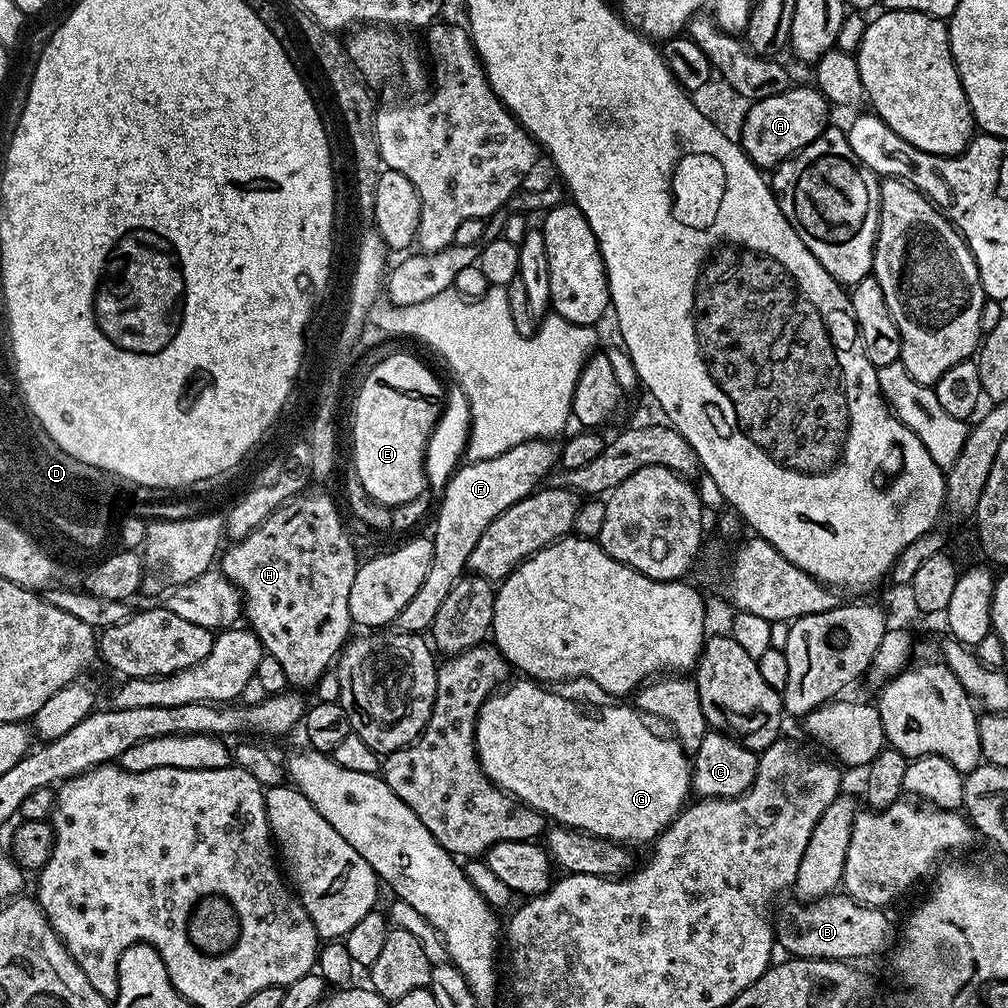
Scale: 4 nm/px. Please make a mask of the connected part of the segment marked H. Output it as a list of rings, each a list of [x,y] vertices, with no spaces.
[[[305,491],[269,514],[250,534],[229,545],[219,557],[218,568],[240,592],[247,623],[264,645],[265,653],[278,658],[289,685],[296,690],[311,689],[333,667],[349,639],[348,627],[354,624],[350,614],[350,586],[354,586],[358,559],[335,502],[324,492]]]

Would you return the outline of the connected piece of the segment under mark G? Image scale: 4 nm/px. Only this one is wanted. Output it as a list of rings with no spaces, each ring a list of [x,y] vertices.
[[[531,678],[519,679],[516,681],[513,679],[507,686],[493,692],[485,704],[480,707],[480,713],[476,719],[476,753],[485,774],[505,794],[515,796],[521,804],[527,804],[529,808],[538,810],[549,821],[555,822],[557,825],[576,828],[580,832],[589,832],[591,836],[615,840],[617,844],[625,846],[637,846],[636,844],[644,844],[647,840],[648,843],[655,841],[656,837],[676,819],[692,792],[692,765],[689,753],[685,752],[675,739],[669,738],[667,735],[665,735],[666,737],[659,736],[643,720],[645,717],[635,707],[627,708],[624,702],[608,702],[612,704],[600,704],[597,708],[583,708],[582,705],[575,704],[570,697],[563,696],[560,692],[551,692],[548,689],[551,687],[545,686],[543,683]]]

